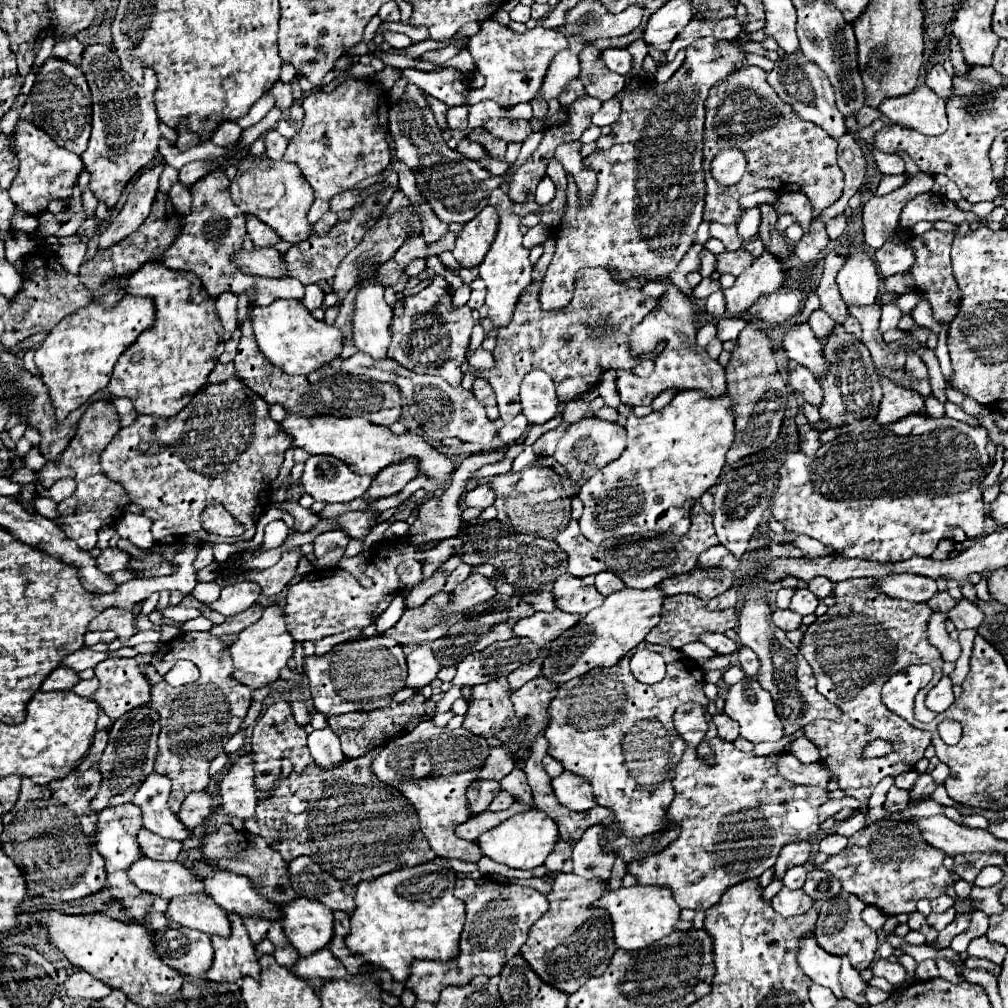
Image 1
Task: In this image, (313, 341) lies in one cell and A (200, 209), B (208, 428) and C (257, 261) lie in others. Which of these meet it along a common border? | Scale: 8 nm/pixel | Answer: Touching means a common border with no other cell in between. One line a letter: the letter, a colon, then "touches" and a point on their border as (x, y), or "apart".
A: touches (278, 299)
B: apart
C: apart

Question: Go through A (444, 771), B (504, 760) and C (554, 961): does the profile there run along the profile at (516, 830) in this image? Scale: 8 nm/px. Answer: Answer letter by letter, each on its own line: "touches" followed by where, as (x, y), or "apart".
A: touches (479, 848)
B: apart
C: apart

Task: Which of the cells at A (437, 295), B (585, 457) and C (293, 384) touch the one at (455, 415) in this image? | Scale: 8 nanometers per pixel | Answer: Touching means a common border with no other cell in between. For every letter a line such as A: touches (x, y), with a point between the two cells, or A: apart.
A: touches (421, 373)
B: apart
C: touches (374, 380)

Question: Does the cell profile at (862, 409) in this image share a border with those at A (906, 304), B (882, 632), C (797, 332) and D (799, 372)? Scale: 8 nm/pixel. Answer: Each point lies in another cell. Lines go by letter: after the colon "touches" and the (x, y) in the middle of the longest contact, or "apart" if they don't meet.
A: apart
B: apart
C: touches (827, 362)
D: touches (822, 392)

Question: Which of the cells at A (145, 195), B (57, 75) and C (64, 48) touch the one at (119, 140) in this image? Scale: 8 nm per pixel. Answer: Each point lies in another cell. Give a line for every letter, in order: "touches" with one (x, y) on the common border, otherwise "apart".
A: touches (143, 170)
B: touches (91, 107)
C: touches (81, 56)

